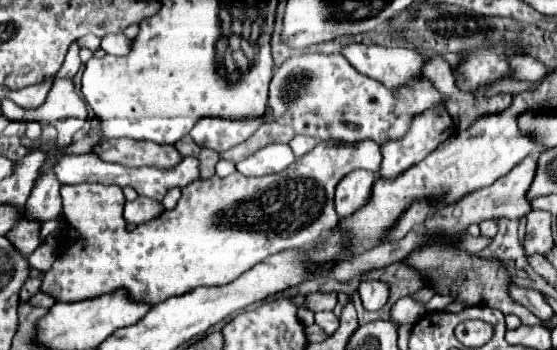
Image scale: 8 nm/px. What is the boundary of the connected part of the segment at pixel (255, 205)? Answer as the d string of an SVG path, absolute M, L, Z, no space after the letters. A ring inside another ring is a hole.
M372 140L360 142L356 146L318 142L312 152L296 160L280 174L252 178L234 172L226 178L212 176L208 180L194 180L182 188L182 198L178 200L176 208L164 210L156 220L140 224L134 230L126 228L122 214L122 188L104 184L62 186L62 216L78 232L78 242L72 242L70 248L66 248L66 252L62 252L52 268L44 274L42 292L52 296L56 302L80 302L124 288L128 290L132 302L154 306L170 296L186 294L188 290L198 286L228 284L258 262L264 262L264 258L278 254L280 250L308 248L316 240L320 240L338 222L338 214L334 210L336 182L356 168L364 168L376 174L380 170L380 162L380 146Z

